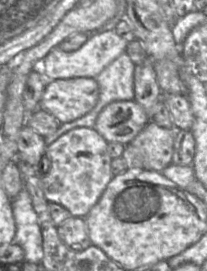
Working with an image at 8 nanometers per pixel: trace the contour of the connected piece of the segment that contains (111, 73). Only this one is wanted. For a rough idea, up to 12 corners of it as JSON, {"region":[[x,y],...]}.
{"region":[[126,52],[95,77],[99,99],[81,118],[62,124],[57,139],[93,128],[109,103],[134,100],[135,66]]}

